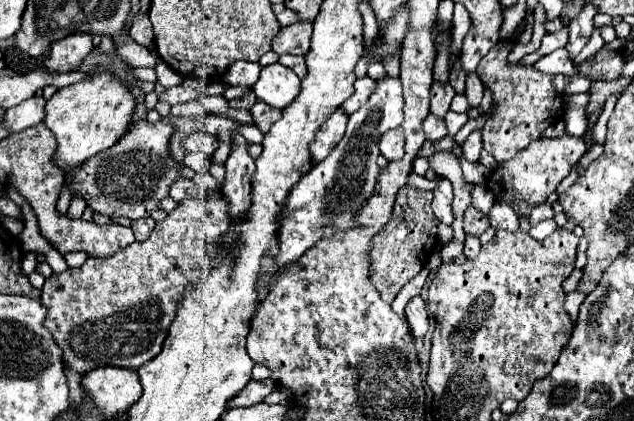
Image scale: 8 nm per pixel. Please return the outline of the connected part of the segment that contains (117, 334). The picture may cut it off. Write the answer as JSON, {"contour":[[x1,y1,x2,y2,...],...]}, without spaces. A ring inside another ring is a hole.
{"contour":[[210,192,208,202,200,198,180,202,166,220,156,224,146,242,134,242,126,250,120,250,106,260,88,258,80,268,68,268,62,274,52,274,46,278,42,288,42,306,46,308,44,326,54,336,54,342,62,348,64,364,78,374,86,374,100,366,138,370,156,358,162,350,164,338,168,336,168,326,176,316,184,290,210,273,211,269,207,271,205,262,214,262,218,254,218,238,222,238,228,224,228,202,220,192]]}

